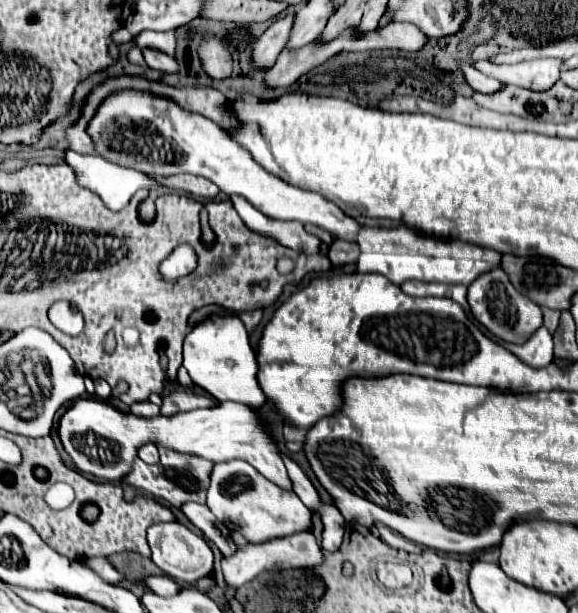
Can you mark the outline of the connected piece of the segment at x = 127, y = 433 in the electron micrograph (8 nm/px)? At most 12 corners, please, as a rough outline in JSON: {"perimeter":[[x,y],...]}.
{"perimeter":[[76,399],[58,427],[78,469],[118,481],[162,443],[242,459],[292,489],[260,413],[220,403],[144,419]]}

